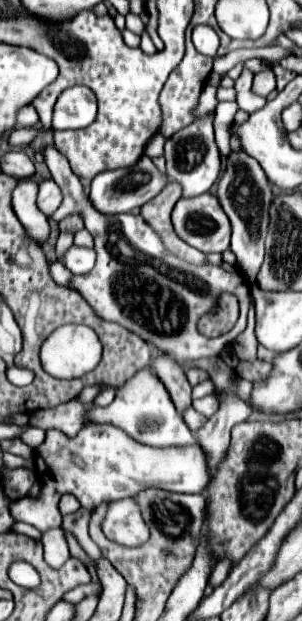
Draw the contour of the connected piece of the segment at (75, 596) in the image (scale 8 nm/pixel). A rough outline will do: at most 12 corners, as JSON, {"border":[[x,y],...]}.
{"border":[[99,582],[79,585],[66,593],[63,601],[75,604],[85,596],[99,597],[102,586]]}

